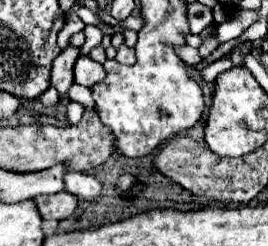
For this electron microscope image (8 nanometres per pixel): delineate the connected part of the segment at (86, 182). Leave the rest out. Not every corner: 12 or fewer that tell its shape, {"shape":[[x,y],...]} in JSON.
{"shape":[[79,171],[63,177],[65,191],[93,201],[101,183]]}

